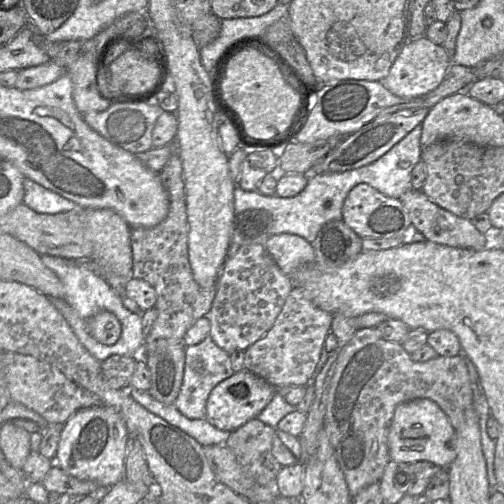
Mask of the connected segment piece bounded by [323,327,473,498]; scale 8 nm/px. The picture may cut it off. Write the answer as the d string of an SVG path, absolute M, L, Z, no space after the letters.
M360 328L340 350L328 382L326 408L323 422L338 464L343 471L349 493L354 498L363 488L379 482L389 463L388 432L396 406L414 399L431 399L444 411L451 425L457 430L465 410L473 405L473 392L463 354L415 362L401 343L385 341L379 337L376 328Z

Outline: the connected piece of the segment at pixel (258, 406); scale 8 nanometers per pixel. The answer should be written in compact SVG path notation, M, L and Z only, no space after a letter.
M248 370L235 372L216 385L206 402L205 419L219 430L233 432L253 418L270 403L276 388Z

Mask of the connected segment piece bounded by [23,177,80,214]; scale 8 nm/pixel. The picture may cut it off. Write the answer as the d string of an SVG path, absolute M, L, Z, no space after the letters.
M25 177L23 186L23 203L35 212L57 214L80 209L75 202L45 188L32 179Z

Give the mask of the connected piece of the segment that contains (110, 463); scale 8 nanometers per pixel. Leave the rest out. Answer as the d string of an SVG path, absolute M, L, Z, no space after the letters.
M107 406L83 408L64 423L53 460L69 475L109 489L124 479L127 440L126 423L115 409Z

